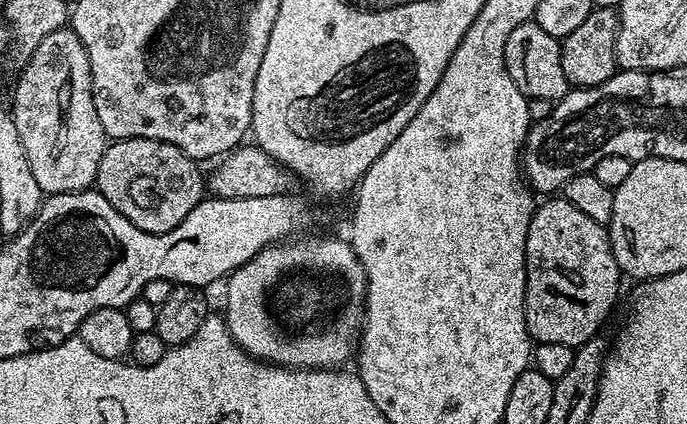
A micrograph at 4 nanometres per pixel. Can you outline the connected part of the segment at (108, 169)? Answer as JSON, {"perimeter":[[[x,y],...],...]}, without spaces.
{"perimeter":[[[154,138],[114,140],[105,147],[102,162],[98,162],[94,188],[104,195],[106,202],[110,202],[114,210],[118,210],[118,214],[134,222],[138,230],[169,232],[184,221],[186,214],[190,214],[194,206],[198,206],[201,200],[205,199],[206,176],[203,171],[200,173],[200,168],[201,165],[197,161],[191,160],[185,152],[178,150],[178,146],[170,142],[158,142]]]}

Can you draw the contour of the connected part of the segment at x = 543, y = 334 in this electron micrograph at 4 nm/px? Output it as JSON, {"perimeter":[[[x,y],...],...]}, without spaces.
{"perimeter":[[[548,198],[544,205],[532,214],[530,230],[526,234],[526,294],[524,313],[528,334],[536,344],[542,342],[562,342],[573,350],[593,339],[604,324],[604,319],[616,304],[620,292],[622,273],[614,258],[610,238],[605,225],[594,222],[594,218],[582,214],[578,206],[570,206],[563,198]]]}

